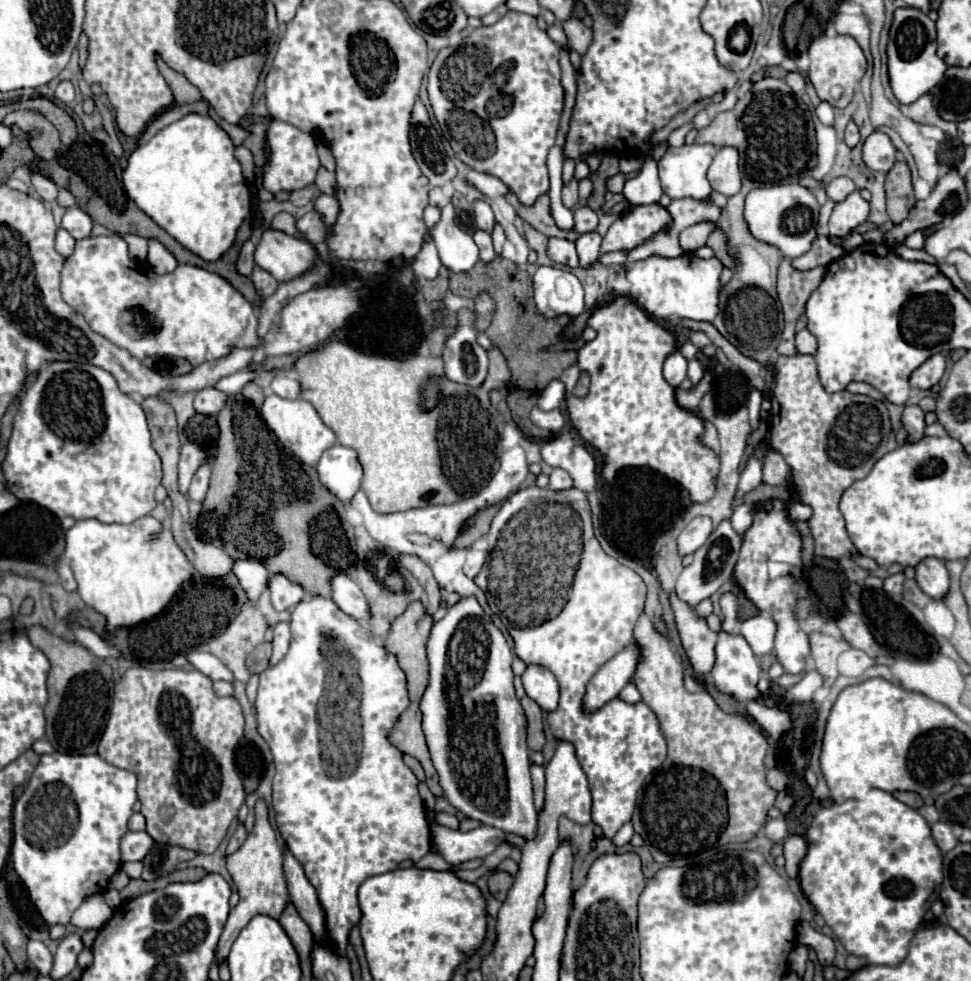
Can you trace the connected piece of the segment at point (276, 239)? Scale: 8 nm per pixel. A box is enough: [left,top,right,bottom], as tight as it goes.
[255,228,313,282]

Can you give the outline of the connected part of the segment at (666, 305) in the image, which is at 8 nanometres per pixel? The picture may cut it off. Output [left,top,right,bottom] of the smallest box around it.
[627,254,723,320]

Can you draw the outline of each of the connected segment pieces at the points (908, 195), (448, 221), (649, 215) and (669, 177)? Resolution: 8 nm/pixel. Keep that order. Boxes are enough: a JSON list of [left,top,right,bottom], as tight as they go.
[[885,160,915,224],[429,204,479,272],[601,204,673,254],[658,144,717,200]]

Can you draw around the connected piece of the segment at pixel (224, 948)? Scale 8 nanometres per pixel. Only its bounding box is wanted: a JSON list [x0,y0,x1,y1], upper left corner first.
[217,800,289,962]

